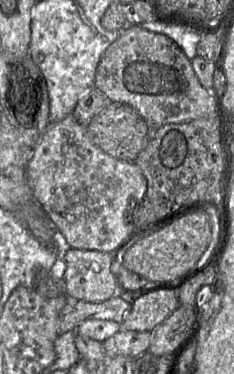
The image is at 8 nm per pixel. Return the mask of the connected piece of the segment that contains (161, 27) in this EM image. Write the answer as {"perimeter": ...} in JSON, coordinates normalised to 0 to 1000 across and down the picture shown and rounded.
{"perimeter":[[[662,53],[620,56],[590,67],[611,78],[735,104],[812,160],[842,150],[842,123],[863,102],[863,91],[846,83],[799,70],[701,64]]]}

